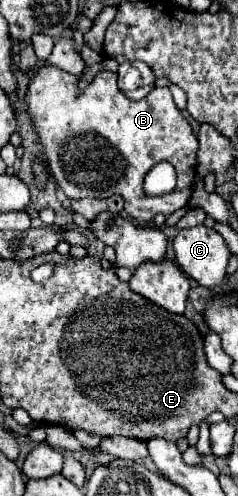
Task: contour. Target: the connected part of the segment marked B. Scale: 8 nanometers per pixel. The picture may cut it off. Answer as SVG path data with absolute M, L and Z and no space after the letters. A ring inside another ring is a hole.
M42 66L30 86L28 86L28 112L34 120L38 142L44 148L50 172L56 184L66 192L68 198L110 198L114 194L122 196L124 210L134 220L150 222L156 214L170 216L178 208L184 208L192 196L192 186L196 182L196 152L198 138L192 134L188 120L176 108L172 100L172 92L168 88L154 88L144 100L130 100L118 88L116 72L100 72L88 84L84 92L78 94L76 84L78 76L68 74L56 66ZM158 162L170 162L176 170L176 186L170 194L160 198L152 198L144 192L144 176Z

